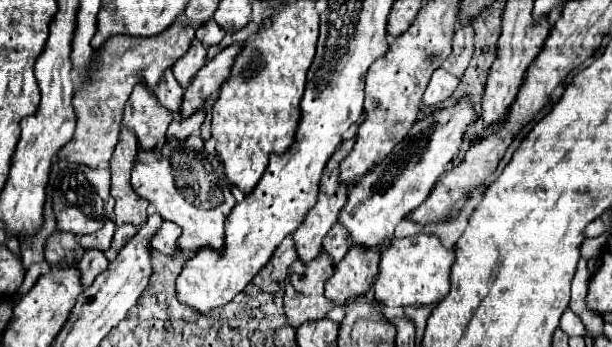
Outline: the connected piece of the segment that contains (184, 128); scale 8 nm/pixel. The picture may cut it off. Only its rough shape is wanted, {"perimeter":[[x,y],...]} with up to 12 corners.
{"perimeter":[[204,106],[192,116],[172,120],[168,136],[186,138],[198,132],[206,116]]}

